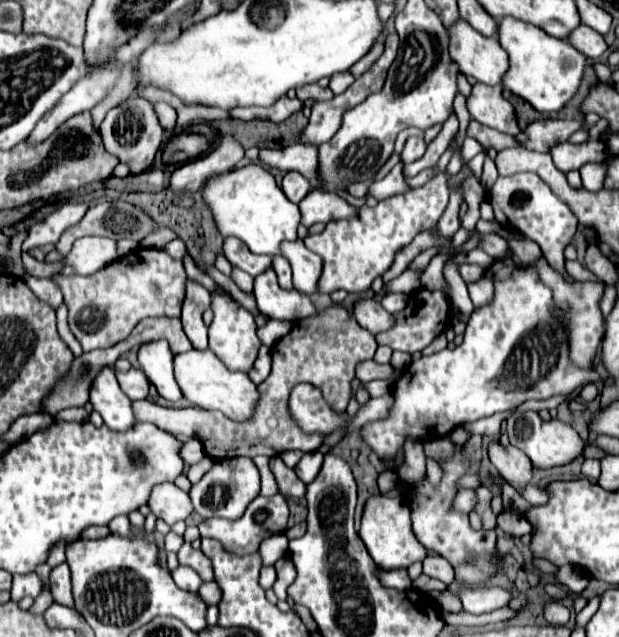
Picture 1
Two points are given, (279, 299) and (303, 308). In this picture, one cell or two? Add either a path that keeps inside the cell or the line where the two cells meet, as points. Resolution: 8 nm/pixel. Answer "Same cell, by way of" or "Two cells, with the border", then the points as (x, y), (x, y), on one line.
Same cell, by way of (293, 300)

